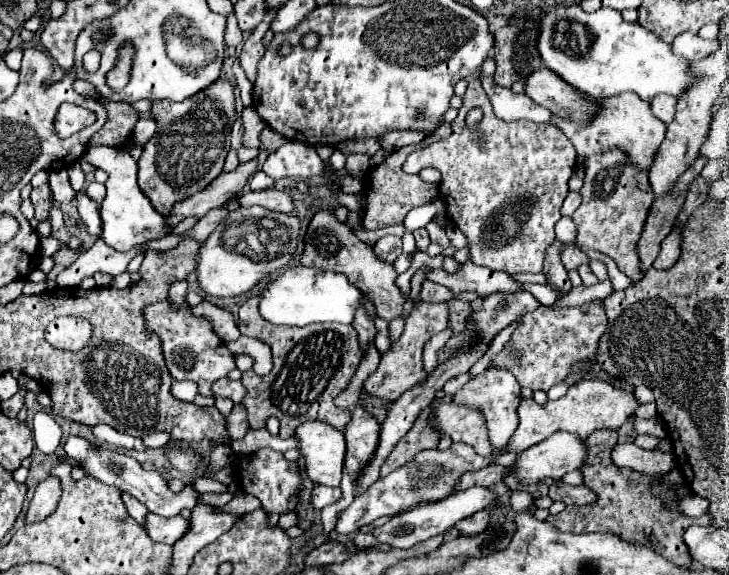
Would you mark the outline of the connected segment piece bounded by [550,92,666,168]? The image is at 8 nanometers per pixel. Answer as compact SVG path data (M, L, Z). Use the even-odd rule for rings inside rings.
M624 92L620 96L610 96L610 98L600 98L596 102L600 102L598 110L588 124L564 120L556 114L552 116L550 124L564 132L564 136L572 142L578 156L582 156L582 158L606 152L608 148L624 148L624 152L628 152L632 156L632 162L636 164L636 168L648 168L652 164L654 152L660 148L660 144L664 140L664 132L666 132L666 124L652 114L650 102L646 102L638 96L632 96L632 92Z

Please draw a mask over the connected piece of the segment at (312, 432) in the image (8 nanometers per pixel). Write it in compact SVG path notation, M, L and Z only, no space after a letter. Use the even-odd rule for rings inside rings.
M304 422L296 428L292 438L300 444L300 454L304 456L306 474L314 484L326 484L326 486L340 486L340 474L344 470L344 434L328 424L320 422Z

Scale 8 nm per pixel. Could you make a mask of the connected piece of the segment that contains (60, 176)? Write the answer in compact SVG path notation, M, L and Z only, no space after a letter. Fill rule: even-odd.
M66 170L50 172L50 182L48 184L50 184L50 190L52 190L52 198L58 200L60 204L66 204L66 202L70 202L76 196L76 192L72 190L72 186L68 182Z

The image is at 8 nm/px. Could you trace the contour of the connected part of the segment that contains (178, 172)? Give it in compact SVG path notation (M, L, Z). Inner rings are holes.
M220 76L208 88L182 102L152 102L152 116L156 120L156 134L142 148L138 184L150 198L154 210L166 216L176 200L206 188L222 172L224 158L230 150L230 130L236 120L234 88Z

